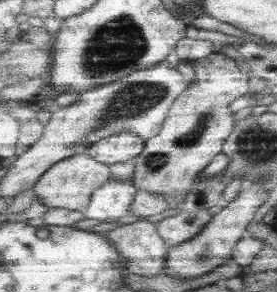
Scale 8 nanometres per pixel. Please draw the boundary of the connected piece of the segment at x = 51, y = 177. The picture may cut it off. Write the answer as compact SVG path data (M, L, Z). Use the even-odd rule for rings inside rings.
M82 152L58 162L46 171L35 185L32 195L40 198L51 208L84 211L85 207L90 203L94 191L102 187L107 181L110 181L112 177L108 164L100 163L88 152Z

